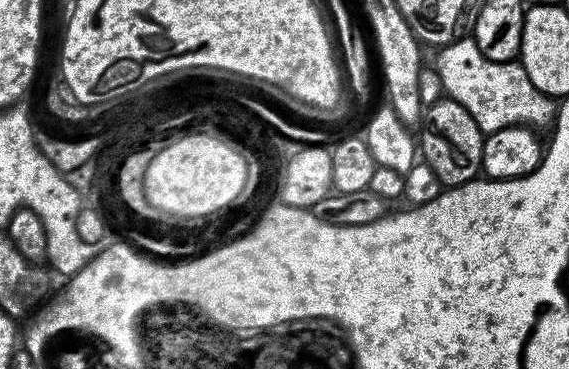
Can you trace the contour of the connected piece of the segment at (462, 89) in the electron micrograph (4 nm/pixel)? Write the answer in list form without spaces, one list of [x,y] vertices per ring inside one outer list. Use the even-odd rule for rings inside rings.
[[[462,37],[437,52],[439,84],[446,83],[454,75],[453,98],[471,108],[478,123],[479,132],[489,133],[508,127],[508,111],[512,117],[524,117],[524,125],[538,125],[543,122],[543,115],[550,111],[551,96],[542,94],[528,77],[521,62],[493,63],[483,57],[473,38]]]

